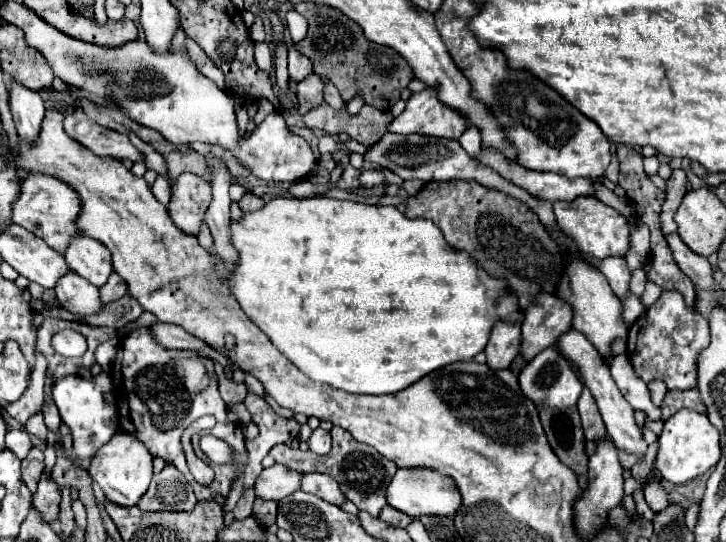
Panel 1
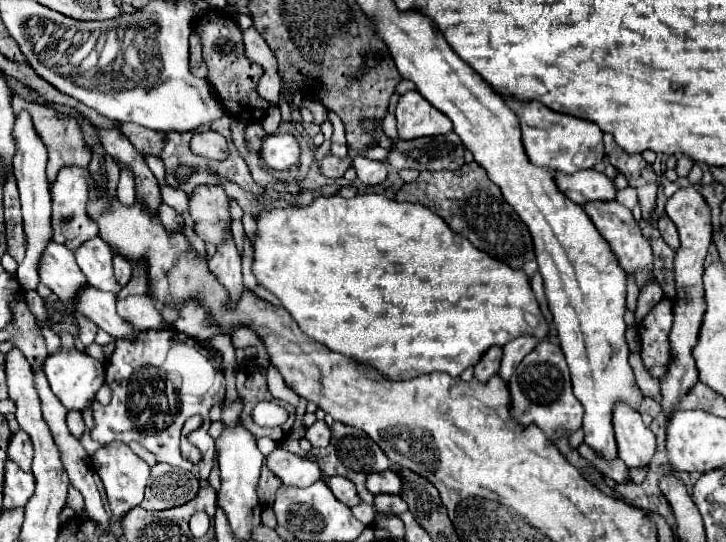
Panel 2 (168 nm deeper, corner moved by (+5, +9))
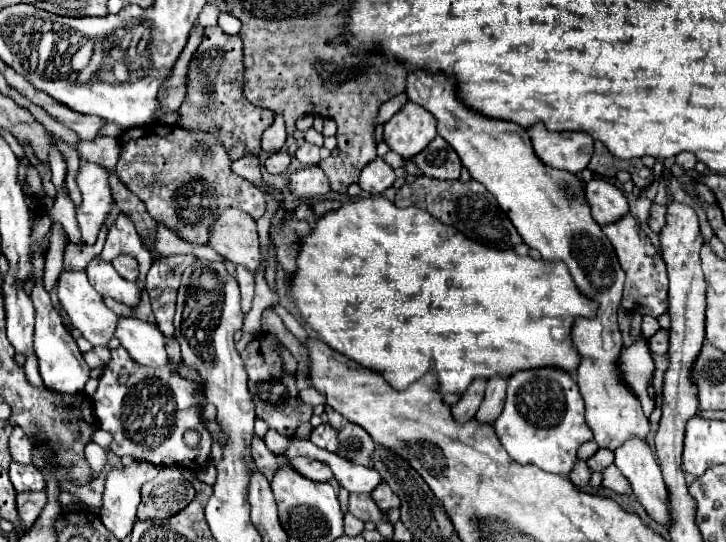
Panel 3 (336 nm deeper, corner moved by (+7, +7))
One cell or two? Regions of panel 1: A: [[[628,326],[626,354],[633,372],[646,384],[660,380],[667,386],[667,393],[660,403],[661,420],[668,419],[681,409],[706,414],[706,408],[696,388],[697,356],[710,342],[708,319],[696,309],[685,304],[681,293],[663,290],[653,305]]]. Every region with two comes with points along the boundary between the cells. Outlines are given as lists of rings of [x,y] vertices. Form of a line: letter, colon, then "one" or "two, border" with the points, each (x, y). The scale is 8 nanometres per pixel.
A: two, border (695, 388), (681, 389), (668, 390)

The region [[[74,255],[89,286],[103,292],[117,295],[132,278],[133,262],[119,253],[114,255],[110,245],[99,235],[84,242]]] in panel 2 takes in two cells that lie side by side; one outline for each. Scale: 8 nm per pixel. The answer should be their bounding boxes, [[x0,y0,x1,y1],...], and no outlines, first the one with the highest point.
[[74,235,122,295],[114,253,133,287]]

